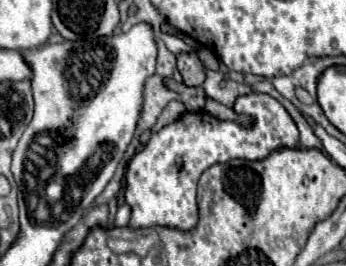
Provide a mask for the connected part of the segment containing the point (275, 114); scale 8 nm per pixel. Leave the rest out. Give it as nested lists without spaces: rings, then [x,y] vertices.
[[[250,93],[242,95],[234,103],[234,111],[240,115],[246,115],[252,119],[252,125],[246,127],[236,121],[220,121],[212,117],[208,111],[188,111],[180,115],[176,121],[170,125],[162,127],[150,141],[144,145],[140,153],[132,157],[128,163],[126,171],[126,185],[124,185],[124,201],[132,209],[132,217],[128,227],[130,229],[148,229],[148,227],[168,227],[168,229],[180,229],[180,231],[190,231],[198,223],[198,203],[196,203],[196,183],[200,175],[216,165],[216,163],[226,163],[232,159],[246,159],[246,161],[262,161],[268,157],[268,153],[274,153],[276,149],[302,149],[300,143],[300,133],[288,111],[270,95],[266,93]]]

